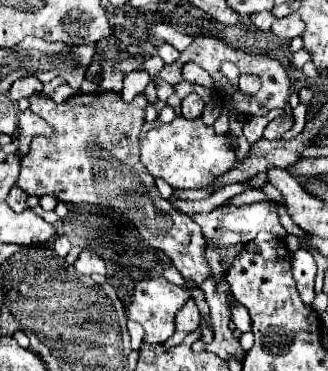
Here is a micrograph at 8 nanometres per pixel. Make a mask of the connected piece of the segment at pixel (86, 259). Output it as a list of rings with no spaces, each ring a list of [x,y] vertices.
[[[82,250],[78,260],[76,260],[76,264],[74,264],[74,268],[80,274],[102,274],[102,276],[106,274],[104,260],[96,252],[92,252],[92,250]]]

